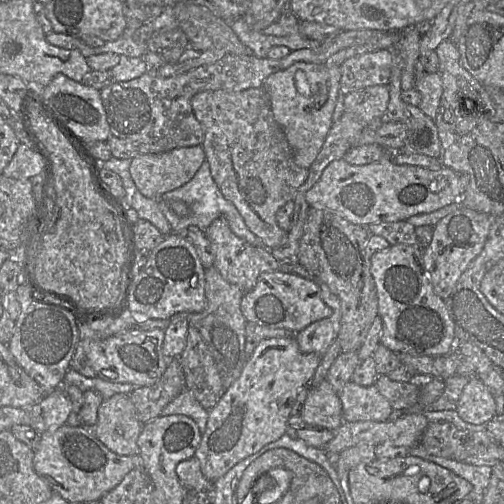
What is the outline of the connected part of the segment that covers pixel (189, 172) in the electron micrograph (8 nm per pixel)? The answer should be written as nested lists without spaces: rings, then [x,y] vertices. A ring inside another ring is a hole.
[[[202,145],[175,148],[164,153],[144,154],[131,159],[129,172],[139,192],[150,199],[162,195],[189,182],[206,160]]]

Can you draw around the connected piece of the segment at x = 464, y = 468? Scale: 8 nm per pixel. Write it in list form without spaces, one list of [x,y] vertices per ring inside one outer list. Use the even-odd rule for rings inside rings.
[[[420,445],[411,447],[409,456],[416,456],[424,460],[436,463],[452,471],[456,475],[464,478],[473,486],[472,491],[468,495],[468,498],[470,498],[473,502],[482,502],[484,491],[489,484],[492,473],[492,468],[490,466],[476,466],[449,458],[434,456],[428,454],[426,450],[423,449]]]

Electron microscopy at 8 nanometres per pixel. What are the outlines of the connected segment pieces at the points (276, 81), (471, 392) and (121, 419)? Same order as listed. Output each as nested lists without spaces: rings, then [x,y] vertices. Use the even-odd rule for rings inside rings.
[[[298,62],[278,71],[263,82],[273,117],[282,128],[297,166],[309,169],[333,125],[332,115],[340,95],[340,66]]]
[[[473,376],[462,391],[456,411],[468,423],[487,424],[497,415],[494,395]]]
[[[118,393],[104,399],[99,406],[93,431],[117,455],[140,455],[137,440],[143,425],[137,418],[130,395]]]

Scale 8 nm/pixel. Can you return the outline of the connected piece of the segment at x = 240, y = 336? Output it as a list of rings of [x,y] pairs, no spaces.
[[[214,267],[205,270],[205,297],[206,308],[202,312],[176,313],[172,317],[185,318],[189,326],[195,327],[201,334],[205,344],[211,352],[216,368],[220,375],[224,389],[228,389],[241,375],[246,363],[245,342],[246,342],[246,319],[243,316],[240,305],[244,293],[234,284],[226,281],[219,271]]]

